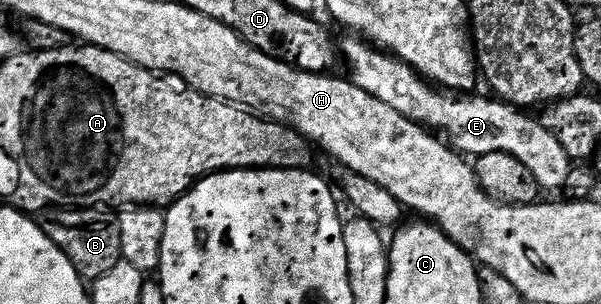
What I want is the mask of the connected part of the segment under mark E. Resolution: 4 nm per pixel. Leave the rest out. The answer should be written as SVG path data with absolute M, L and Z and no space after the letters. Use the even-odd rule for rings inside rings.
M361 38L350 39L354 40L341 41L340 52L344 64L346 60L350 67L349 79L360 86L360 90L368 90L368 94L372 94L372 98L380 98L380 102L388 102L392 110L400 110L400 114L412 122L439 133L447 132L450 135L449 143L467 157L477 158L484 154L507 152L512 154L512 158L524 162L528 170L532 170L539 189L565 189L569 185L572 161L564 146L560 146L557 138L542 125L541 119L534 117L533 120L530 117L533 115L512 104L503 104L501 100L489 95L455 94L443 90L419 76L415 68L409 68L397 56L392 56Z

